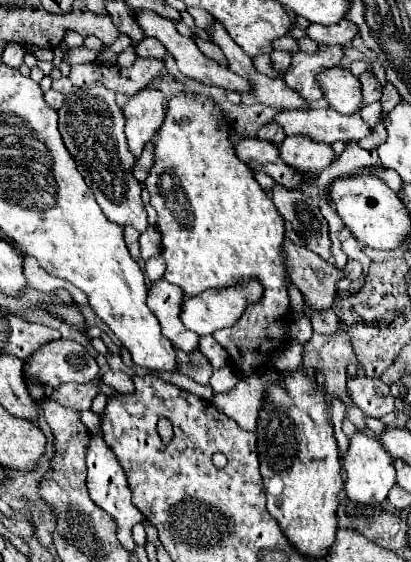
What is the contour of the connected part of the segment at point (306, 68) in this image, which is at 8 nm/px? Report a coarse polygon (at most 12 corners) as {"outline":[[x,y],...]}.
{"outline":[[344,47],[298,51],[284,73],[306,101],[322,99],[316,75],[336,67]]}

